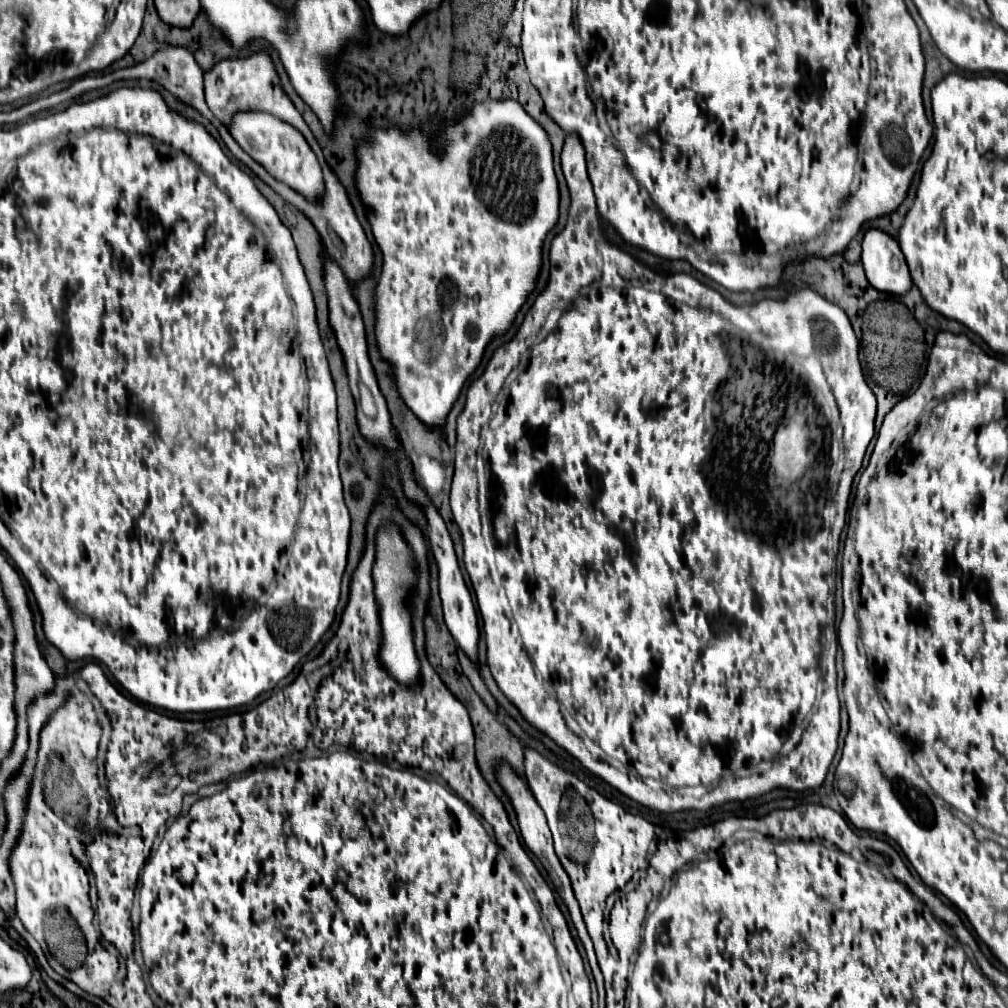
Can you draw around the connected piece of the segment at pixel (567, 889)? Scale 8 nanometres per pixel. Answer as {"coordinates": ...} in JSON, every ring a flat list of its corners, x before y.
{"coordinates":[[498,762,498,764,496,764,496,780,498,780,498,784,500,784,502,790,504,790,504,794,510,798,510,802,512,802,512,806,514,806,514,812,516,812,516,818,518,818,518,826,520,826,520,834,522,834,524,844,526,844,526,846,530,848,530,852,534,852,536,858,542,862,542,866,544,866,544,870,546,870,546,874,548,874,552,886,556,888,556,892,560,894,560,898,564,900,564,904,568,906,568,912,570,912,572,922,574,922,574,926,576,926,576,930,578,930,578,936,580,936,580,940,582,940,582,944,584,944,584,948,586,948,586,956,588,956,588,962,590,962,590,968,592,968,592,976,594,976,594,980,596,980,596,984,598,984,598,990,602,992,602,982,604,982,604,980,602,980,602,974,600,974,600,970,598,970,598,962,596,962,596,954,594,954,594,948,592,948,592,940,590,940,588,930,586,930,586,924,584,924,584,920,582,920,580,906,578,906,578,902,576,902,576,898,574,898,574,892,572,892,572,886,570,886,570,878,568,878,568,874,564,872,564,868,562,868,558,856,554,854,552,834,550,834,550,830,548,830,544,812,540,810,538,802,532,798,532,792,530,792,530,788,528,788,528,784,524,782,524,778,518,776,516,772,512,772,510,766,508,766,508,762]]}

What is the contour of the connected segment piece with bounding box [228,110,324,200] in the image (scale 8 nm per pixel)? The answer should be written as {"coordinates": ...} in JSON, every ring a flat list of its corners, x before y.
{"coordinates":[[248,110,248,114,236,114,236,122,232,122,228,130,246,154,260,162,272,176,284,180,284,184,296,188,302,196,308,196,308,200,318,200,324,194,320,164,304,136,294,126,280,122,280,118,276,116,260,114,258,110]]}

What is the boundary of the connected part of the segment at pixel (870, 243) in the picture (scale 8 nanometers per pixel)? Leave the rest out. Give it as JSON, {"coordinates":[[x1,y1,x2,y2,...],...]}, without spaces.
{"coordinates":[[868,230,862,240,860,258,866,278,878,292,902,296,912,288,910,272,898,242,882,230]]}

